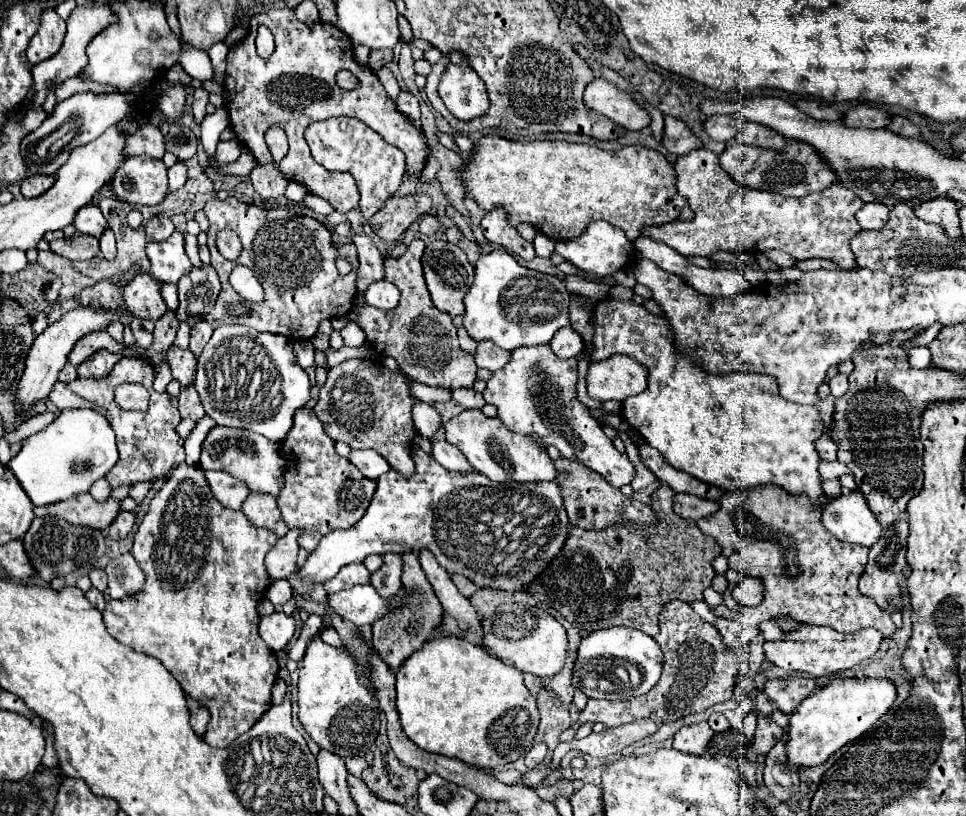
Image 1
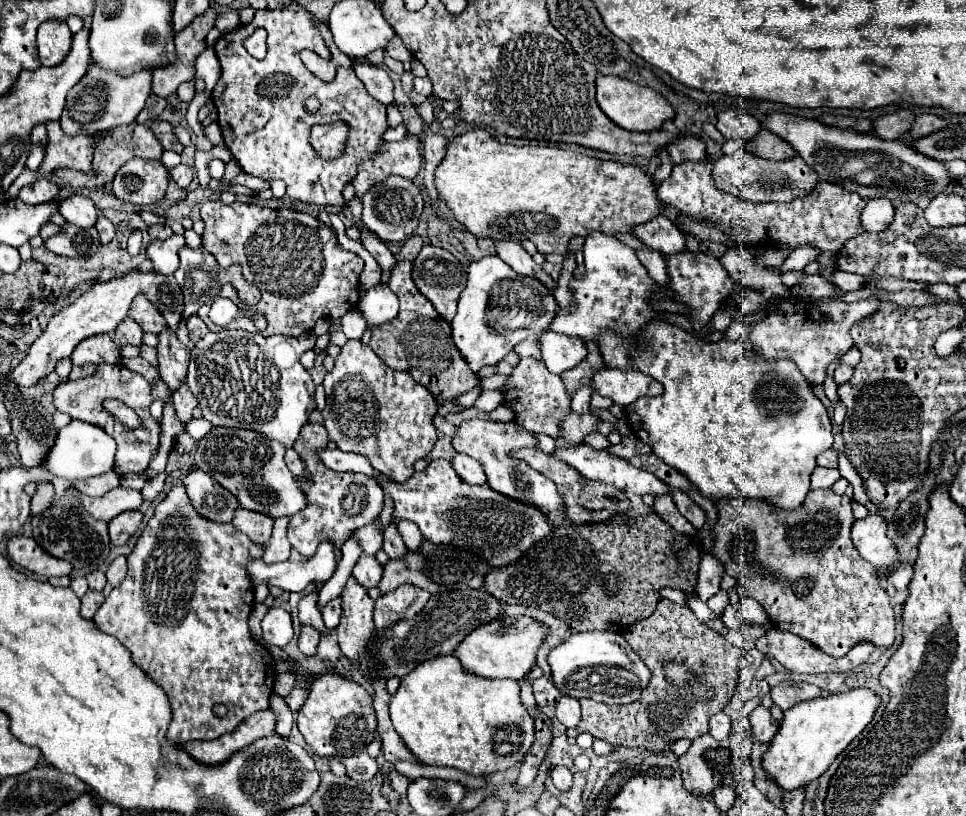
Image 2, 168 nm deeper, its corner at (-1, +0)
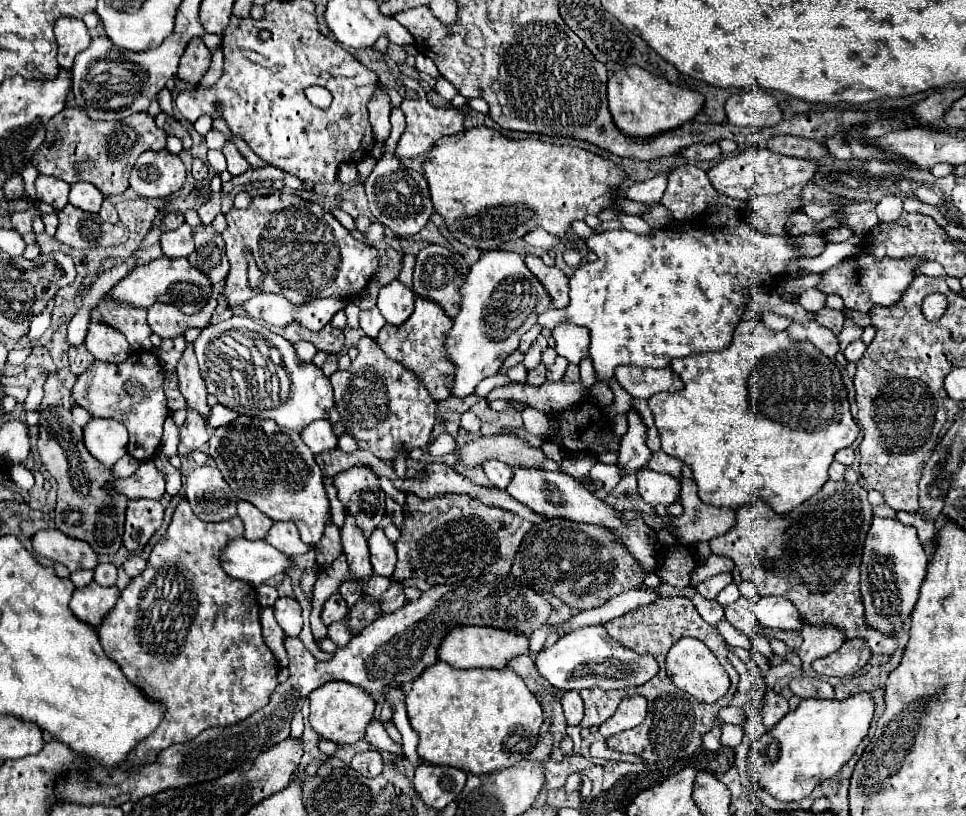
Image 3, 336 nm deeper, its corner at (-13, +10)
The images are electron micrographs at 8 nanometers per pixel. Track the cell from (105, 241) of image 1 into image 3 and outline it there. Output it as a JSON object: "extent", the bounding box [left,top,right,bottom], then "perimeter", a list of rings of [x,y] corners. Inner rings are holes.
{"extent":[100,198,120,224],"perimeter":[[[104,198],[102,200],[102,208],[100,208],[100,218],[102,220],[106,220],[106,222],[110,222],[110,224],[116,224],[120,218],[118,218],[118,212],[116,212],[116,208],[114,208],[114,204],[110,202],[110,198]]]}

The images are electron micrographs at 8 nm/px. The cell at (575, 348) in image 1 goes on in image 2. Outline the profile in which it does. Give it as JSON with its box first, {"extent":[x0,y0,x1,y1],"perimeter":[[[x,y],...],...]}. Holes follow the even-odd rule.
{"extent":[540,332,588,374],"perimeter":[[[546,332],[540,338],[540,350],[546,368],[554,374],[574,368],[588,354],[584,340],[578,340],[578,336],[560,336],[558,332]]]}

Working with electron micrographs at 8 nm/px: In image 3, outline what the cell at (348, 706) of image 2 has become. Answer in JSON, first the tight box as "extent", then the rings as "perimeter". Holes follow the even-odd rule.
{"extent":[310,682,374,744],"perimeter":[[[326,682],[310,694],[310,724],[326,740],[336,744],[354,744],[364,738],[366,726],[374,718],[374,700],[368,692],[346,682]]]}

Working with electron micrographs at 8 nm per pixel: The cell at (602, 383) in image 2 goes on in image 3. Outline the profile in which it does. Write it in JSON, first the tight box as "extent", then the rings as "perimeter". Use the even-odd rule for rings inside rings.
{"extent":[614,366,684,400],"perimeter":[[[618,366],[614,376],[632,398],[648,400],[658,392],[678,392],[684,388],[684,382],[676,372],[672,372],[672,368],[652,370],[640,366]]]}

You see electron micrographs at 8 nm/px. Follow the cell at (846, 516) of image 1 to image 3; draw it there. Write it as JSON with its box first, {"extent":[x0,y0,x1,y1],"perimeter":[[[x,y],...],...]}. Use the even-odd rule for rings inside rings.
{"extent":[860,516,928,634],"perimeter":[[[874,516],[864,542],[860,574],[860,594],[866,610],[866,626],[874,626],[874,630],[882,634],[898,634],[914,610],[920,584],[926,578],[926,566],[928,556],[916,536],[916,528],[904,526],[898,520]]]}

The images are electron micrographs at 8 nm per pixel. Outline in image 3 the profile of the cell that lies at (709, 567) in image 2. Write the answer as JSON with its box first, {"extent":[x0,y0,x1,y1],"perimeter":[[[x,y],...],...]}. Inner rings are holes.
{"extent":[716,584,740,606],"perimeter":[[[728,584],[728,586],[716,596],[716,602],[722,604],[722,606],[728,606],[728,604],[736,602],[738,598],[740,598],[740,590],[738,590],[738,586],[736,586],[736,584]]]}

